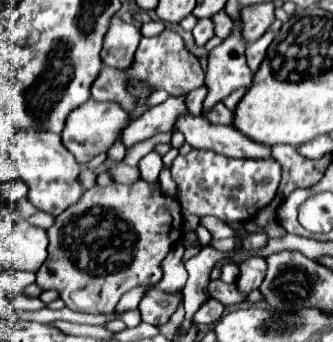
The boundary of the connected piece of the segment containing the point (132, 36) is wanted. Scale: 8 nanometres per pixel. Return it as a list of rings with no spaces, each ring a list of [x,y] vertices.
[[[113,17],[111,27],[105,35],[105,45],[101,53],[103,63],[115,69],[129,69],[141,37],[143,35],[135,25]]]

